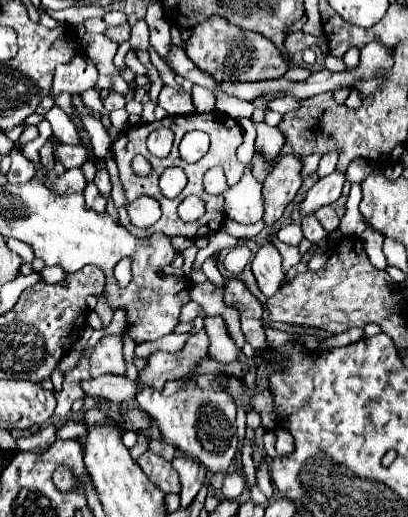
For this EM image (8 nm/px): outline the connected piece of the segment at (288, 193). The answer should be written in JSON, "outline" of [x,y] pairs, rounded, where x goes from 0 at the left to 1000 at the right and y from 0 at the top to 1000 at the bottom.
{"outline":[[[696,304],[696,311],[681,311],[681,319],[652,342],[642,366],[652,435],[672,435],[691,420],[701,397],[721,385],[740,354],[735,327],[740,327],[740,311],[730,304]]]}

